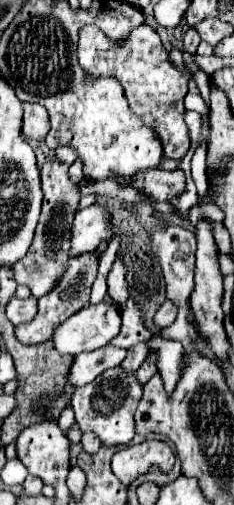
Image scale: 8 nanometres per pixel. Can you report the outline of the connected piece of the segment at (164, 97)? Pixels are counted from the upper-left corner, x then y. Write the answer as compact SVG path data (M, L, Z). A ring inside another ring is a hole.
M86 25L80 29L78 63L90 77L110 75L110 77L118 79L124 89L124 97L128 99L130 109L150 129L156 131L156 135L164 147L164 155L174 161L182 161L182 157L190 149L188 125L184 121L184 117L186 117L184 97L188 93L188 79L170 63L168 51L164 49L160 35L152 27L140 25L136 31L130 33L130 37L126 41L112 43L94 25Z

